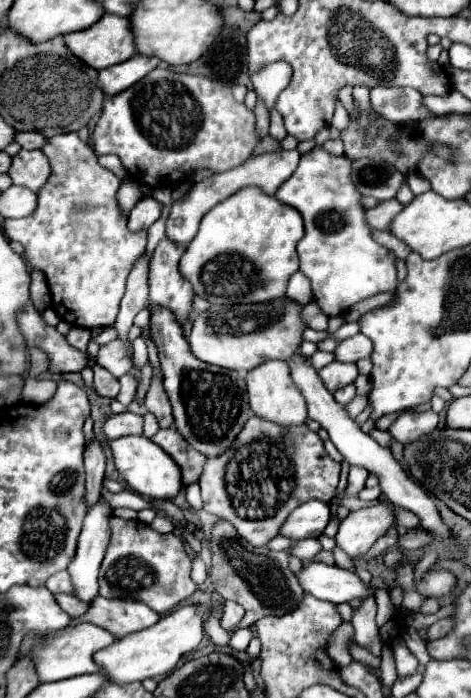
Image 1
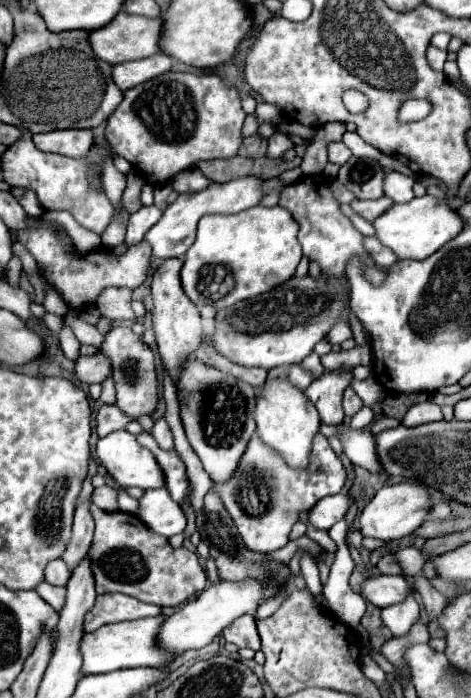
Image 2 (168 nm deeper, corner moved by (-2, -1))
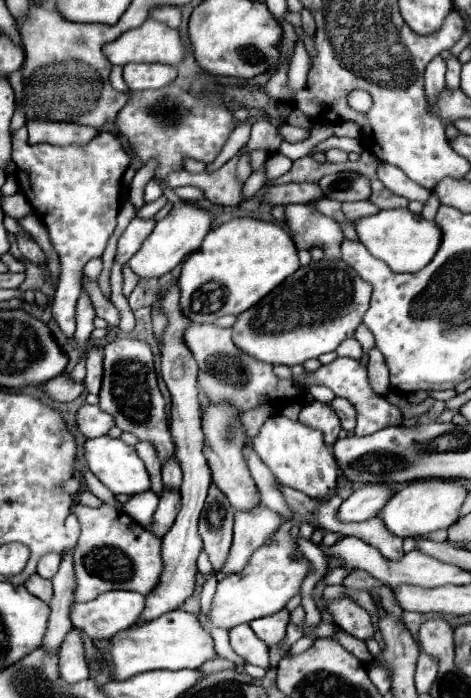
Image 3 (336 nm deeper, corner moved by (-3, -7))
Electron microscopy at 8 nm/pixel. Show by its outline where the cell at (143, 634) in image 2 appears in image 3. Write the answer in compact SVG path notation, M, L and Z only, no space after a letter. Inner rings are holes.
M172 610L164 616L124 630L112 638L112 664L118 680L128 680L136 674L150 670L182 670L200 668L204 662L214 660L218 654L214 650L212 636L202 628L200 616L184 610Z

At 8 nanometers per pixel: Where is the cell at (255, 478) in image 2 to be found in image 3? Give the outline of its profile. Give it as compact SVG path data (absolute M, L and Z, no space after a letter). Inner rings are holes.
M256 506L252 512L236 512L234 520L234 544L224 566L218 572L240 574L252 552L268 542L272 530L282 524L282 518L266 506Z

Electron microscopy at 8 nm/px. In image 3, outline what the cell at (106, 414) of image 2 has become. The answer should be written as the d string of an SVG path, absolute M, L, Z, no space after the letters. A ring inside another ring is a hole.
M84 404L84 406L76 412L76 428L78 428L86 438L104 436L112 426L114 426L112 416L108 416L106 412L100 412L100 408L96 408L96 406Z

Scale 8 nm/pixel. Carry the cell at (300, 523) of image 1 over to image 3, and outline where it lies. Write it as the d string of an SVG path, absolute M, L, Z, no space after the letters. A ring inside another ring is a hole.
M386 482L366 484L358 488L348 500L342 502L340 520L344 522L360 522L380 516L382 508L392 500L396 490Z

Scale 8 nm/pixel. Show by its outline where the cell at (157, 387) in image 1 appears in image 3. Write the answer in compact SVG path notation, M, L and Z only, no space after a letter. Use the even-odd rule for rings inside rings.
M168 460L162 466L162 482L164 482L164 488L168 488L168 490L180 490L182 472L180 472L180 466L176 460Z

